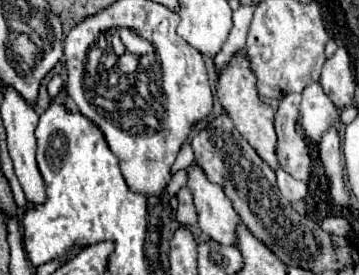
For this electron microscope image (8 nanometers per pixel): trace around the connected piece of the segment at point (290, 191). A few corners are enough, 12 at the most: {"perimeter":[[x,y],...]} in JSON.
{"perimeter":[[277,169],[279,191],[289,201],[299,201],[307,195],[307,185]]}

